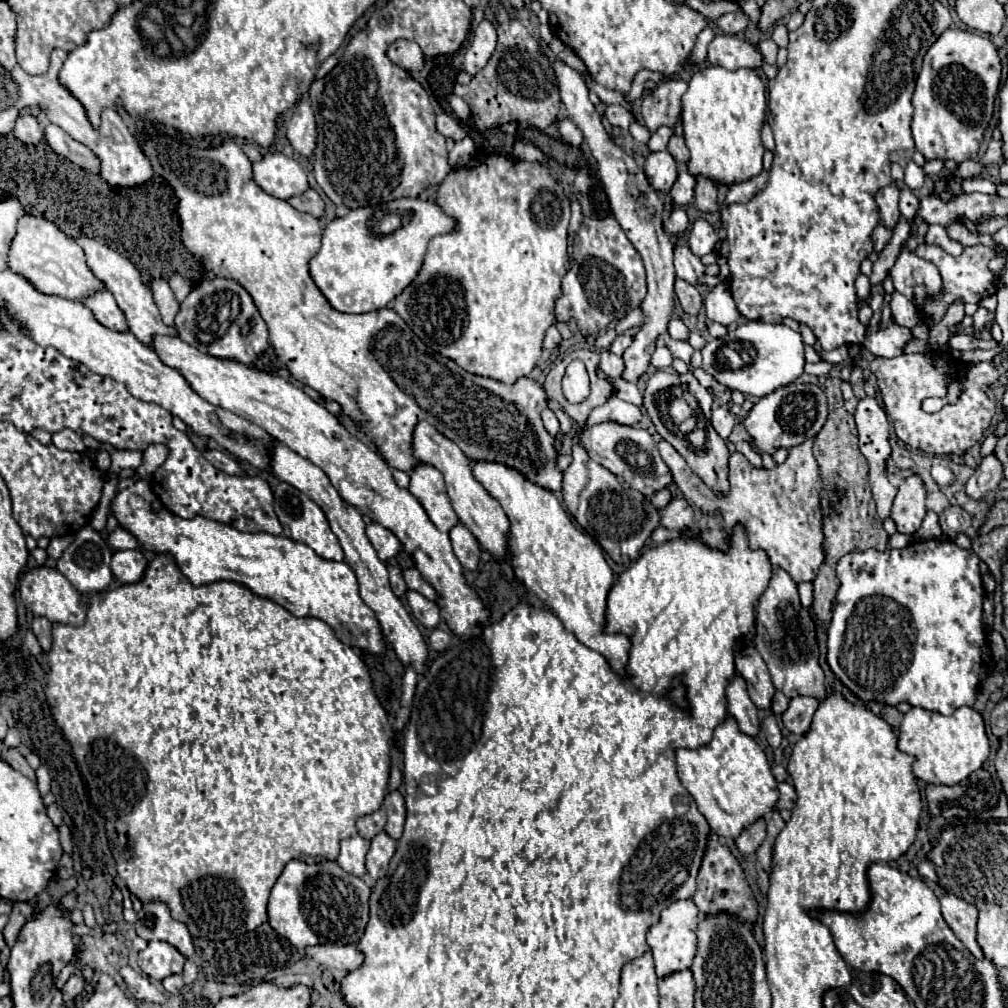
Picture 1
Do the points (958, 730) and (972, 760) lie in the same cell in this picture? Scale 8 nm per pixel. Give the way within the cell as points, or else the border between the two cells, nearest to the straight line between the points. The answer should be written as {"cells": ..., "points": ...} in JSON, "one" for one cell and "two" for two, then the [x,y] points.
{"cells":"one","points":[[974,759]]}

